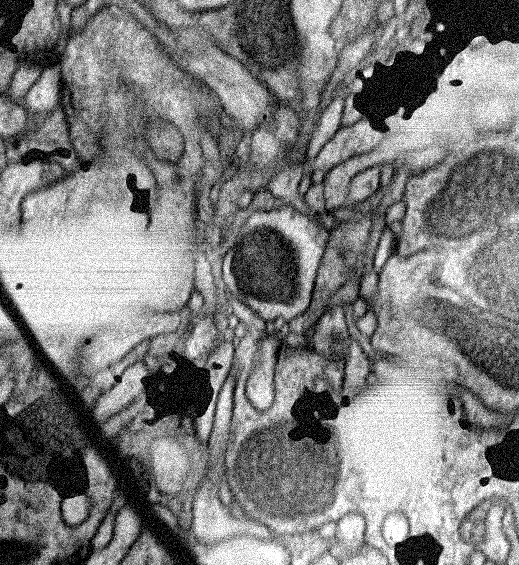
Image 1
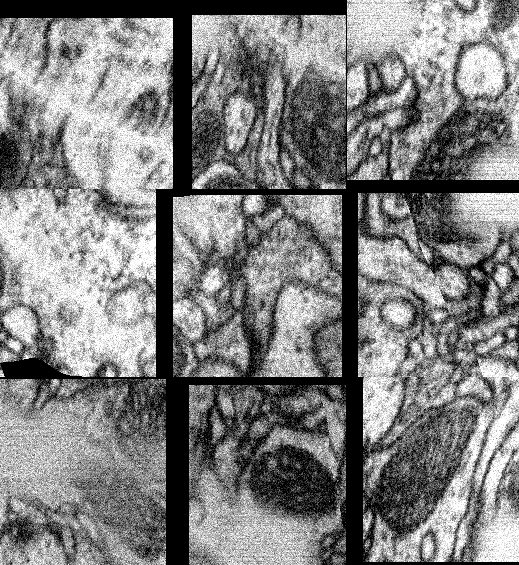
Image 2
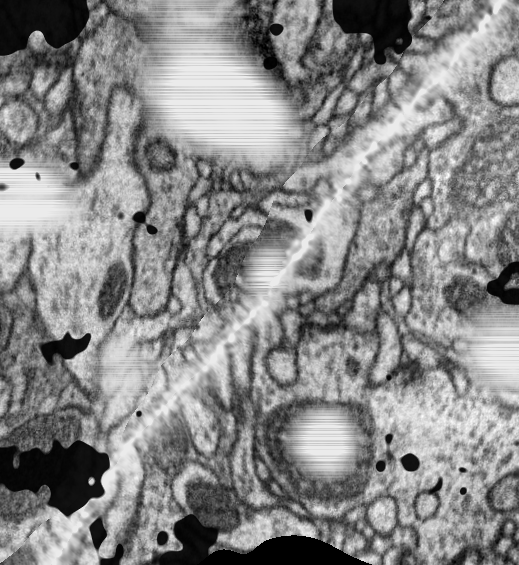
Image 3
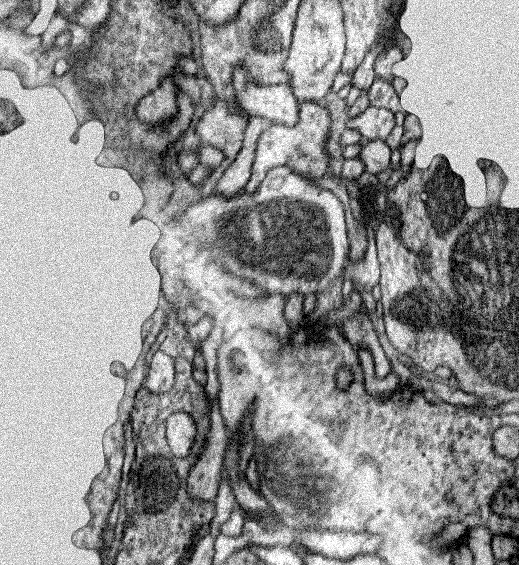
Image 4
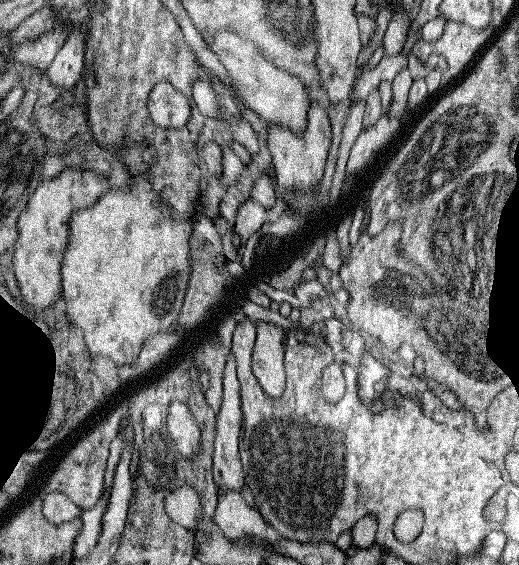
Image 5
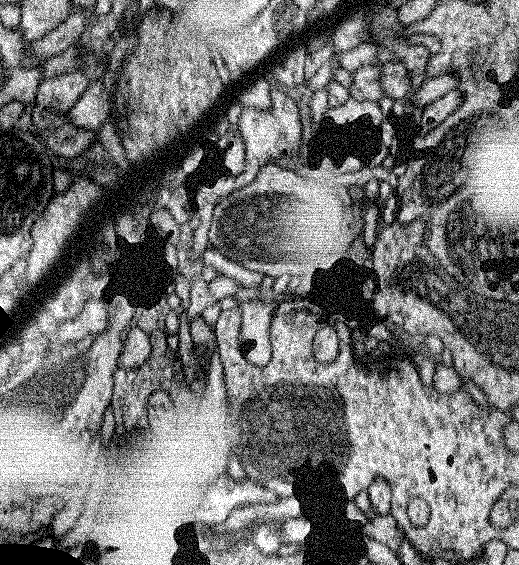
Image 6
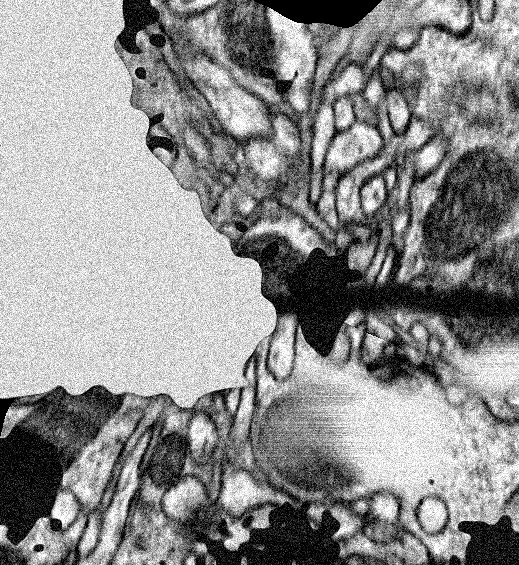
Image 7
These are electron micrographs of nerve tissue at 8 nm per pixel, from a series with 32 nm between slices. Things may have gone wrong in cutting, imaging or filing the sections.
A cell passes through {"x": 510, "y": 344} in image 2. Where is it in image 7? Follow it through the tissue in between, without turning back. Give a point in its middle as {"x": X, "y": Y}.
{"x": 326, "y": 208}

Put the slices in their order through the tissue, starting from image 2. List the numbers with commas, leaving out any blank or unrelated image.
2, 3, 1, 7, 5, 6, 4

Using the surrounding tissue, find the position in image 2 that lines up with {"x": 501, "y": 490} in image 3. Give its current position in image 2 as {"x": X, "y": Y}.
{"x": 120, "y": 299}

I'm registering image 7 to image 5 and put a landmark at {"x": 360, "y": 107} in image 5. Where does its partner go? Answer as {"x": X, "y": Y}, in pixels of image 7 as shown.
{"x": 329, "y": 112}

